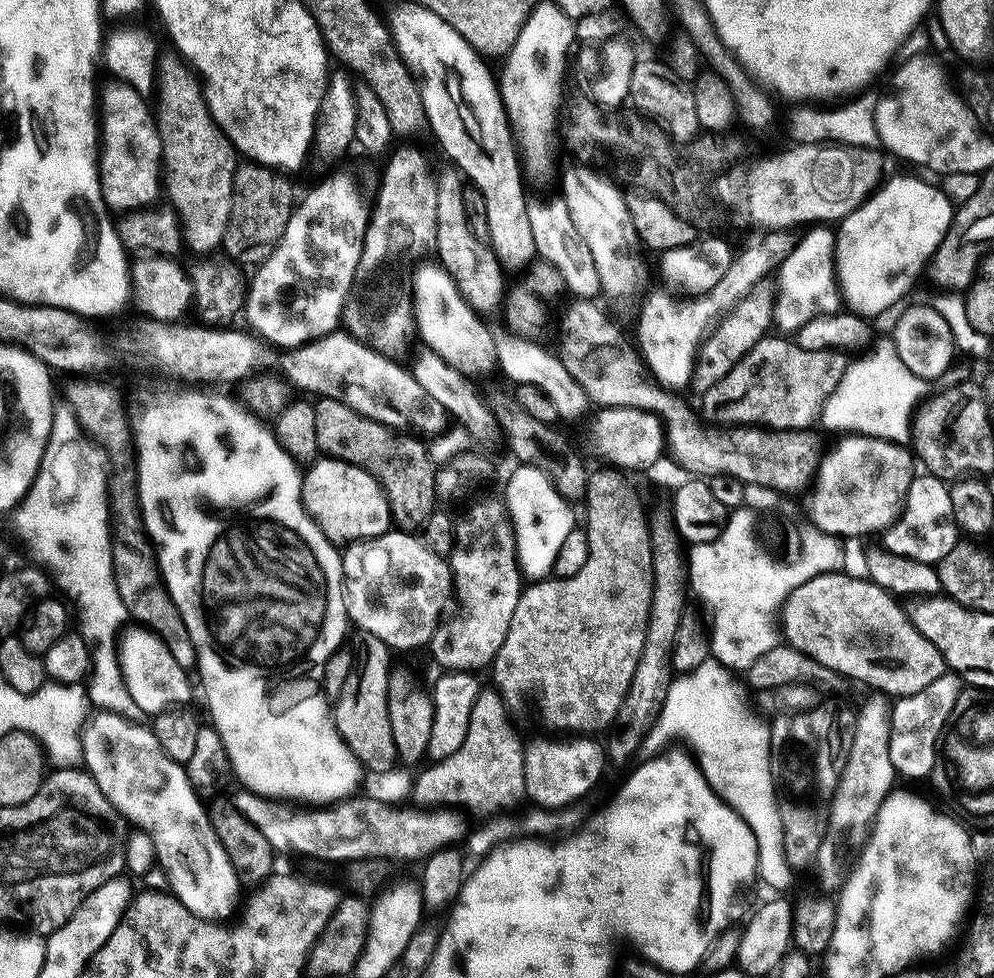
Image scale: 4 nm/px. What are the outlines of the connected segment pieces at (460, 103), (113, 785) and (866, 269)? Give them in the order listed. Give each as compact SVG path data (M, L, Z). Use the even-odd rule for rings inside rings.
M416 2L416 4L408 4L405 8L398 9L393 14L392 20L390 19L390 31L392 40L396 43L396 49L400 51L400 57L418 77L427 127L430 132L432 128L441 150L453 160L451 163L468 180L472 179L469 181L484 196L486 222L488 223L486 240L491 245L493 254L500 260L500 267L505 270L527 269L537 259L534 234L530 234L528 200L526 195L524 196L525 181L522 179L522 164L518 159L497 77L484 65L487 63L480 53L475 52L465 42L462 34L458 34L458 30L454 30L442 18L438 18L438 14L424 7L423 3Z
M100 710L95 714L97 716L93 720L91 717L85 723L80 738L82 764L88 775L94 778L98 790L106 794L106 798L129 825L148 835L156 851L155 863L164 871L169 884L167 887L172 895L179 898L182 906L204 920L227 921L227 916L236 908L236 891L241 890L242 883L236 875L235 866L223 849L222 842L214 832L209 809L200 805L201 797L188 780L185 765L177 764L164 753L151 727L126 720L113 712Z
M896 176L893 180L885 179L883 183L875 189L874 192L864 201L864 203L857 206L848 216L839 221L838 227L835 229L834 235L836 237L836 254L834 257L834 263L836 266L836 279L838 281L838 287L843 303L846 305L849 313L862 316L865 318L873 318L879 312L884 312L887 308L892 308L908 291L912 288L912 283L919 278L920 272L922 273L927 269L932 255L938 250L938 246L942 242L942 238L948 233L948 227L952 224L952 218L954 215L954 204L948 199L945 192L941 191L939 187L934 183L927 184L924 180L919 180L916 176Z

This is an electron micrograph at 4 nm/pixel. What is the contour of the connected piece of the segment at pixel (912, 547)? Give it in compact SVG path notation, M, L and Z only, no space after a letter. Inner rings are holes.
M931 474L923 475L913 475L904 507L895 524L884 529L882 539L891 555L936 566L950 554L950 550L954 550L958 543L958 529L956 519L952 517L949 485Z

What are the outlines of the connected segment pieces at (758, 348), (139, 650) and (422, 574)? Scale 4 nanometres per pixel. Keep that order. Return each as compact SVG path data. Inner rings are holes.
M775 335L758 341L721 381L710 386L699 401L705 421L765 424L762 426L768 430L808 430L819 421L824 403L849 371L847 355L830 348L806 350L783 335Z
M143 626L130 628L118 640L120 669L124 675L126 690L130 690L130 698L134 698L134 702L138 702L138 706L146 714L167 712L169 708L187 705L187 700L192 696L189 673L178 666L178 662L174 662L174 654L166 650L166 642L162 642L156 632Z
M389 530L372 540L355 541L342 552L349 621L359 631L374 634L392 650L427 645L441 623L444 599L454 588L449 561L406 533Z

